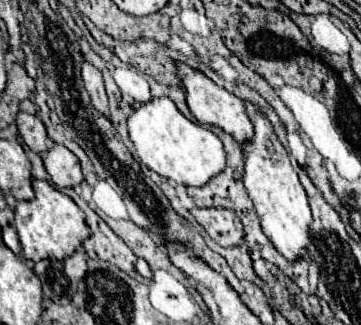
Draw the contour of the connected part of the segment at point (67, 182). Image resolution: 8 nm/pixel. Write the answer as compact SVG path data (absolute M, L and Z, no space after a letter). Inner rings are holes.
M53 143L53 147L47 151L47 155L43 153L43 163L45 163L45 171L49 173L51 181L59 189L77 187L83 181L79 159L63 145Z

